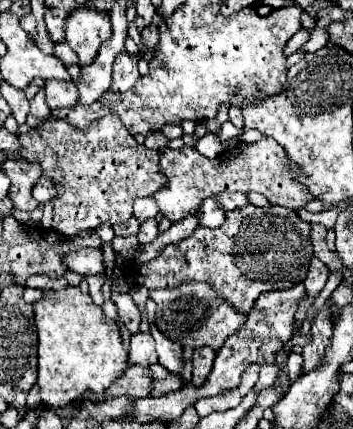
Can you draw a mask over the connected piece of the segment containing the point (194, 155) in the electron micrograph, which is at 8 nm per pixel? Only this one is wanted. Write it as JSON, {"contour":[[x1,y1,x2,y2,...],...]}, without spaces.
{"contour":[[264,137,256,143,238,143,226,151,222,151,216,159,206,159,194,147,182,149,162,149,160,151,160,169,168,177,164,189,154,193,154,201,158,203,158,211,168,217,172,223,186,219,198,211,198,205,206,197,214,197,222,191,256,191,262,193,270,203,302,209,314,197,302,183,292,179,290,169,292,163,284,155,284,149,270,137]]}

